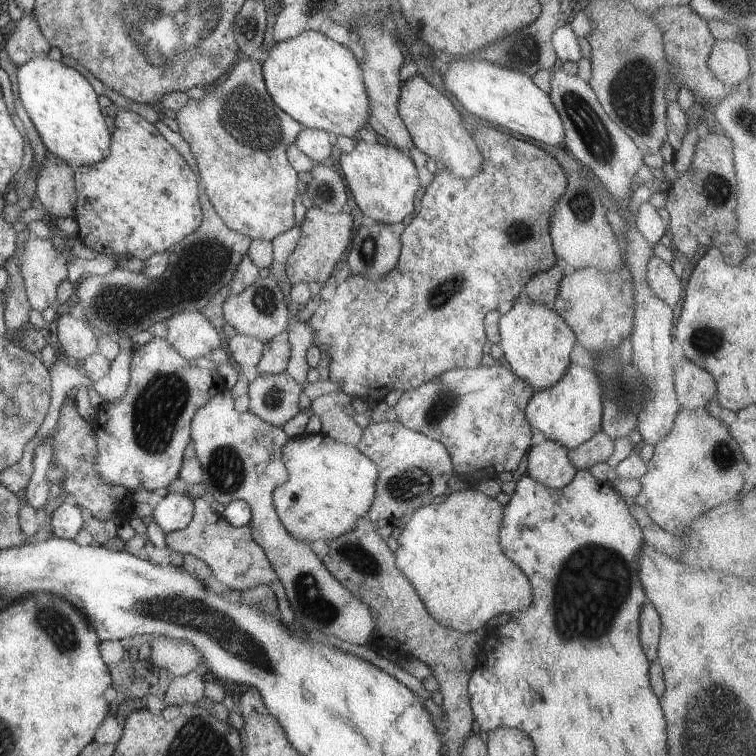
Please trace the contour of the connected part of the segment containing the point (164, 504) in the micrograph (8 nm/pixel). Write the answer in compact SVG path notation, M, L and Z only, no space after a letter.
M169 492L154 504L154 518L166 535L183 529L192 520L195 504L188 493Z

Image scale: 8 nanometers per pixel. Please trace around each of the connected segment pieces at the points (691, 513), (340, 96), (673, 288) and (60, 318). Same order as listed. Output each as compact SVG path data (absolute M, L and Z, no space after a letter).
M684 409L675 416L670 434L655 446L654 454L647 463L648 470L639 478L642 490L635 498L661 529L671 536L682 536L689 524L700 514L722 503L733 501L744 488L744 470L749 467L740 445L730 434L729 426L708 414L706 409Z
M304 31L298 36L273 44L262 65L263 79L270 96L286 114L303 127L334 132L336 136L348 136L355 140L358 131L369 123L371 104L366 92L363 70L358 59L346 45L330 39L323 31Z
M653 255L647 264L647 281L658 298L676 307L682 298L682 284L670 264Z
M66 310L57 316L59 350L80 362L85 361L97 351L98 332L86 320L72 317Z

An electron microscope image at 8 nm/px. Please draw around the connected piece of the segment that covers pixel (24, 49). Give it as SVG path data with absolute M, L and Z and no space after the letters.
M24 13L23 17L1 36L3 47L17 68L36 57L45 59L50 52L50 43L42 34L33 13Z

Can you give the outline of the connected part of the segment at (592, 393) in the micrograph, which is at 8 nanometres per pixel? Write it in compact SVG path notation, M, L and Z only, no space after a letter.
M572 363L554 386L537 390L532 395L526 407L526 420L532 430L540 430L548 441L573 449L601 430L602 413L602 387L599 378L594 370Z

